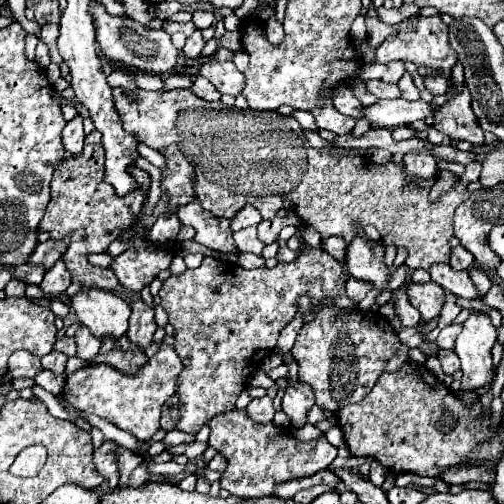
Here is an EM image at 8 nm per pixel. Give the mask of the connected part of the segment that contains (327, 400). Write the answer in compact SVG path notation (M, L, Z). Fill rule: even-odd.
M325 306L311 322L303 324L291 354L299 364L299 380L311 386L317 406L337 412L347 404L359 402L375 386L381 372L393 372L399 364L405 364L409 360L407 350L389 320L379 312L359 308L343 312L337 306Z

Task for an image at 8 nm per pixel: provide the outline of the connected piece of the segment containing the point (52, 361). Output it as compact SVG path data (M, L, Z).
M53 350L53 352L49 352L49 354L45 354L41 358L41 364L43 364L45 370L49 370L53 374L63 374L65 372L65 364L67 364L67 356L57 352L57 350Z

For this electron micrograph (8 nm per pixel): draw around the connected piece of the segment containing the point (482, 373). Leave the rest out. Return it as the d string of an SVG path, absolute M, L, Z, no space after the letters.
M471 312L463 322L463 330L455 340L455 352L461 360L463 388L473 390L477 386L487 386L493 380L493 360L491 348L495 344L497 332L487 314Z

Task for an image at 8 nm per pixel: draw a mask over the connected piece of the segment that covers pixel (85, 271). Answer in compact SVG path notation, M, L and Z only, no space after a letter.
M93 130L85 138L83 154L77 156L75 160L63 160L61 166L55 170L55 176L51 180L51 202L47 206L47 212L39 228L43 232L49 232L53 240L61 240L71 234L71 244L63 254L63 260L73 276L73 282L79 282L83 288L121 290L123 286L119 284L119 280L115 280L115 274L105 268L91 266L87 262L87 254L105 252L107 246L117 238L117 234L123 232L123 228L131 226L131 220L135 220L135 216L141 210L141 204L145 200L145 192L151 180L147 172L133 168L131 174L135 176L139 190L119 198L113 194L111 186L103 180L103 162L105 162L105 154L101 146L101 136L99 132Z

